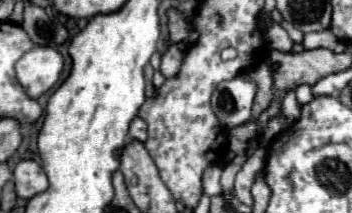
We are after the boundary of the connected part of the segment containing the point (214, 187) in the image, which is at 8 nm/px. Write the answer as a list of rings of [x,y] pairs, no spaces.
[[[211,164],[211,166],[203,172],[203,192],[205,192],[207,196],[215,196],[215,194],[221,192],[221,186],[219,186],[221,170],[223,170],[221,164]]]

